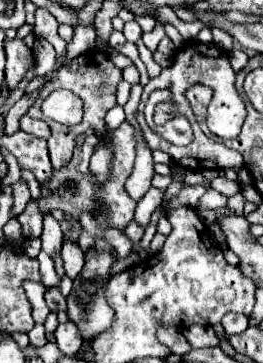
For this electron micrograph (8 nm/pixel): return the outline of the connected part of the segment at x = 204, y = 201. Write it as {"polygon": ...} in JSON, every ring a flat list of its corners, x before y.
{"polygon":[[209,188,207,192,205,192,205,196,199,200,199,208,201,210,209,210,209,208,223,208,227,204,227,196,223,196,223,194,219,194,217,190,213,190,213,188]]}

